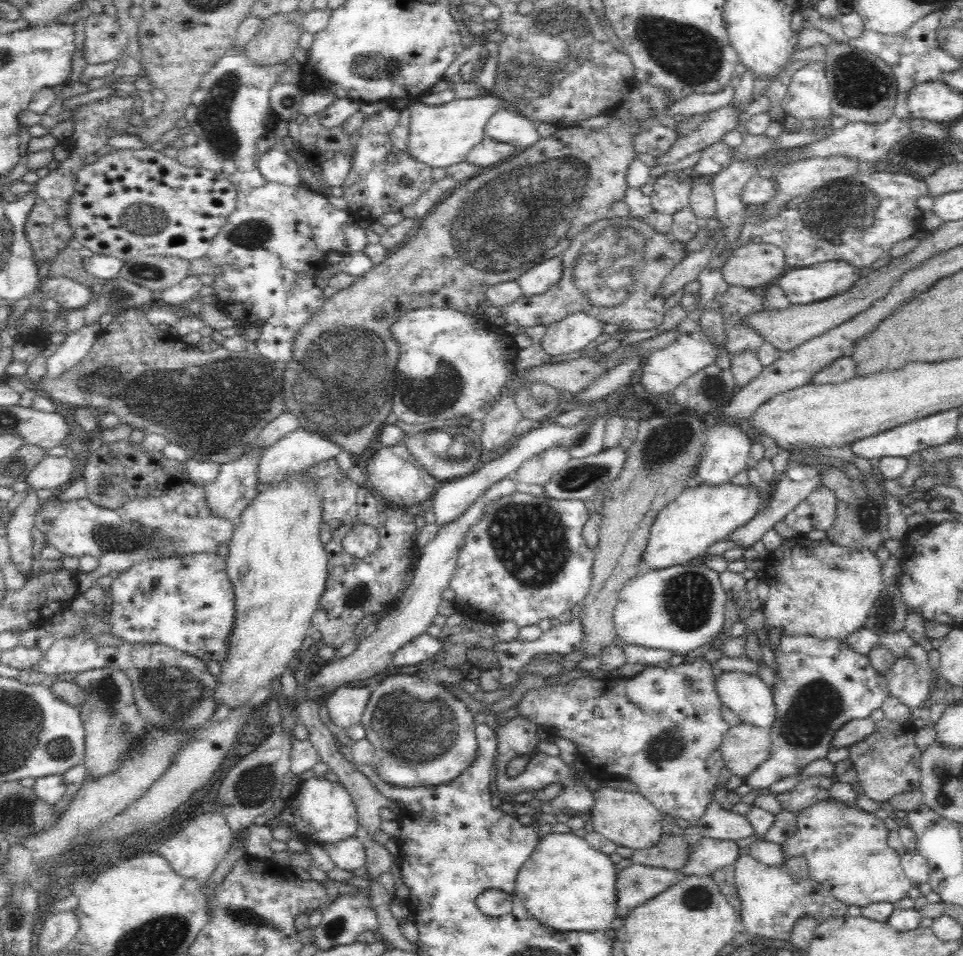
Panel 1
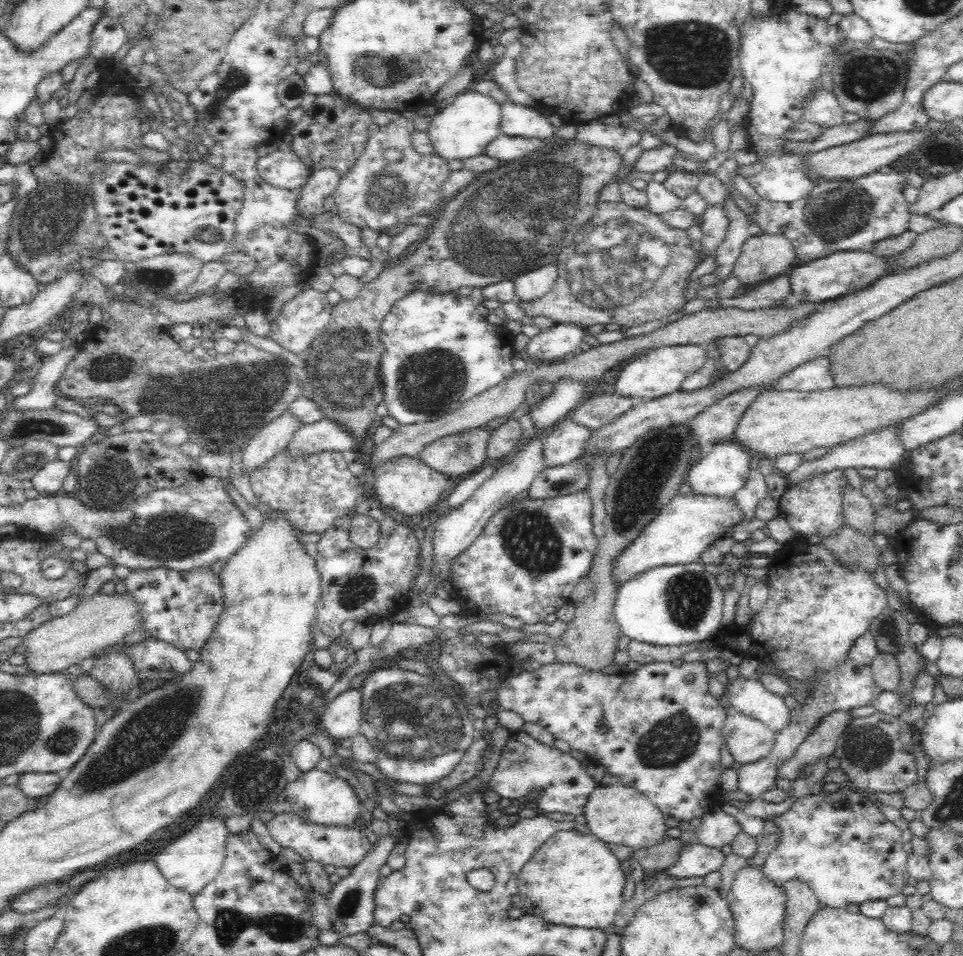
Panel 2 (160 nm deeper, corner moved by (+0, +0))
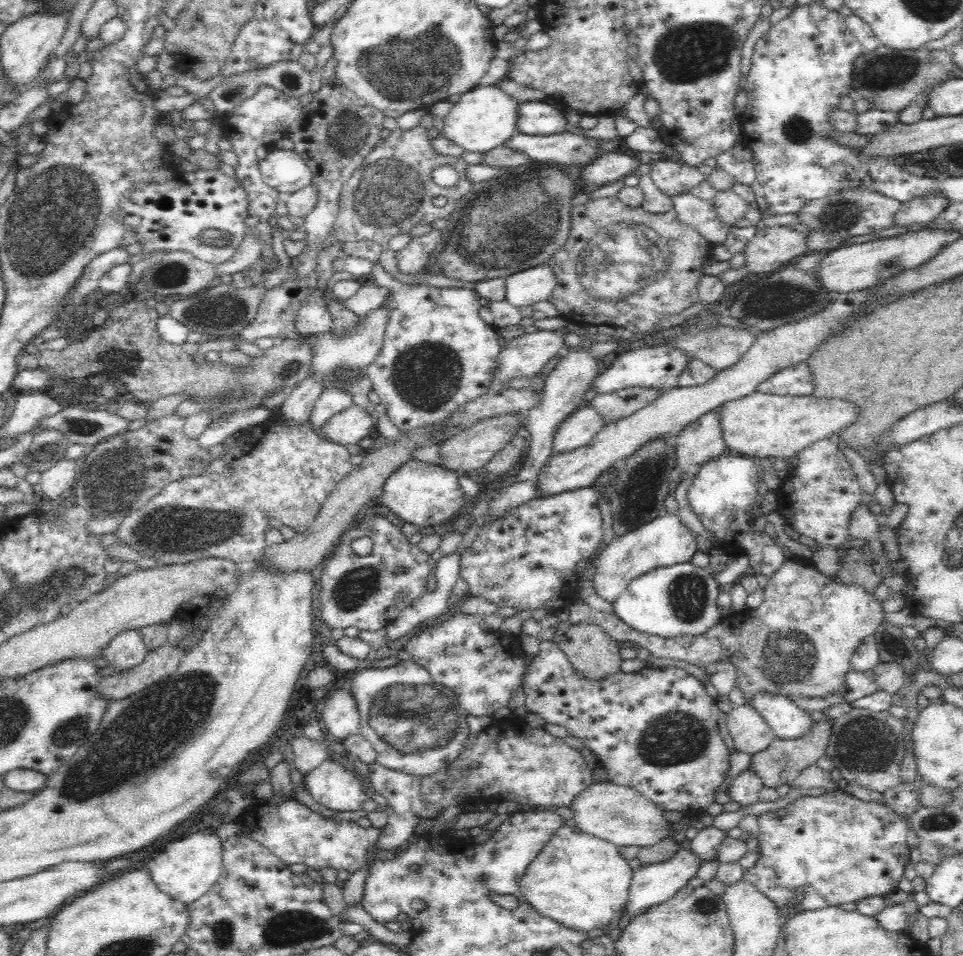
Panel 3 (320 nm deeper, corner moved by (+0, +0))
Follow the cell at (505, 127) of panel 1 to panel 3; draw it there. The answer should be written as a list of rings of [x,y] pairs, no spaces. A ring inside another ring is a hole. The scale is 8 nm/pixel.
[[[552,101],[520,103],[519,132],[538,136],[560,134],[567,131],[567,124],[564,110]]]

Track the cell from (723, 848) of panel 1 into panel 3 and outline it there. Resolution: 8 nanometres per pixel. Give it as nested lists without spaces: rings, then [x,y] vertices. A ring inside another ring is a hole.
[[[680,849],[667,861],[641,865],[633,872],[628,900],[622,910],[622,916],[627,915],[632,919],[646,912],[651,906],[659,905],[667,898],[672,898],[672,895],[675,895],[682,887],[687,886],[686,883],[690,878],[697,876],[698,866],[702,863],[704,860],[698,859],[698,855],[694,855],[690,849]]]

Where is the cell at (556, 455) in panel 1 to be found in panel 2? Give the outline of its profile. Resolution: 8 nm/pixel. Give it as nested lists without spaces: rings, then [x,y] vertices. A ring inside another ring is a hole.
[[[568,416],[558,422],[543,438],[547,466],[560,466],[578,459],[583,454],[592,431]]]

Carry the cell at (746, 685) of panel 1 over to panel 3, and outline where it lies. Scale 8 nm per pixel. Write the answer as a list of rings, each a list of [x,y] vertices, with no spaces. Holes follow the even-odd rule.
[[[758,694],[752,700],[752,708],[764,717],[775,736],[782,740],[806,736],[816,722],[810,712],[800,709],[787,696]]]

